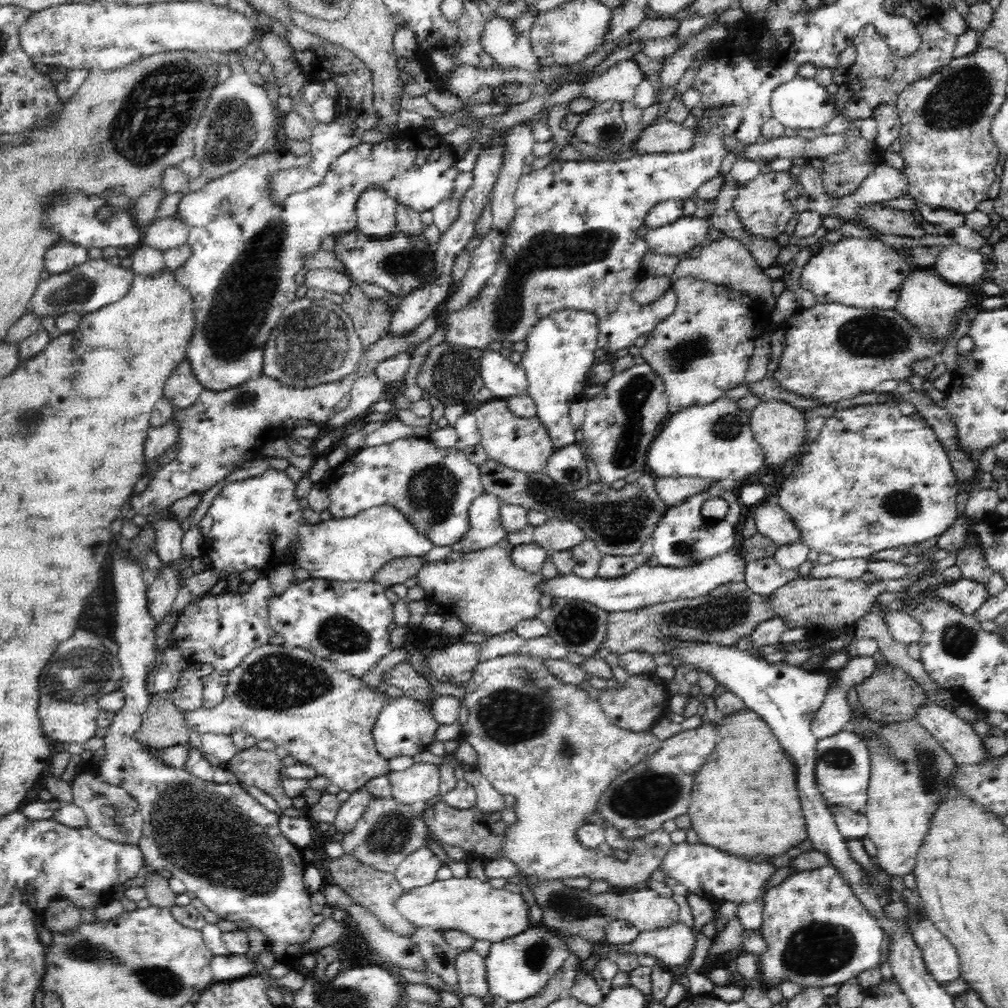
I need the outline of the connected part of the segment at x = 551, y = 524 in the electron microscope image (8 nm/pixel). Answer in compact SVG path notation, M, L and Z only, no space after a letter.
M557 518L548 519L543 524L535 526L533 531L533 541L550 553L570 550L584 538L584 531L577 524Z

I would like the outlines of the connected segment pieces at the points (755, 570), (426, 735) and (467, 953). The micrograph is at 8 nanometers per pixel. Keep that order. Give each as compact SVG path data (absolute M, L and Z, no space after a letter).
M774 557L747 560L745 583L756 594L770 594L791 579L806 575L818 562L806 559L796 569L783 569Z
M403 694L400 698L391 699L382 710L381 717L378 718L373 730L374 746L378 754L388 761L396 756L413 757L415 754L427 750L430 743L435 741L438 728L428 706L423 706L410 696Z
M464 950L456 954L456 972L458 977L458 990L464 996L488 996L490 989L487 988L484 978L485 958L476 951Z

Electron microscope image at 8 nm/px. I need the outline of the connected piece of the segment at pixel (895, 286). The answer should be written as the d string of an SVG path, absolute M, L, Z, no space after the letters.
M844 237L813 254L804 265L799 279L801 287L812 292L818 303L892 310L897 306L902 281L913 270L914 267L901 258L899 250L878 239Z

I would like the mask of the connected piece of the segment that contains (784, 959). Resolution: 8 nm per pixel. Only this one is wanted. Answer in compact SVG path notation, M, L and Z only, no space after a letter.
M832 864L795 872L776 886L769 886L764 898L763 920L759 925L762 925L764 940L770 944L770 950L757 958L764 984L768 986L784 984L784 980L802 987L840 985L856 979L860 972L876 967L882 958L880 948L885 939L882 928L855 900L854 893L847 888L846 881L842 880Z

